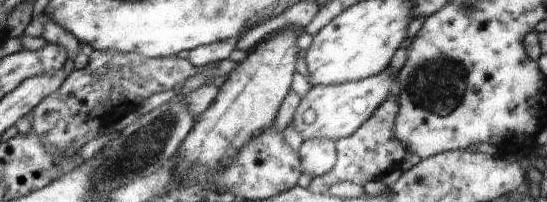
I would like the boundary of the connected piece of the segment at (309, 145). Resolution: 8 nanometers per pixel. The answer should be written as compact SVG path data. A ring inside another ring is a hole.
M327 138L304 140L297 151L302 172L314 176L313 178L327 174L335 166L336 150L335 142Z

